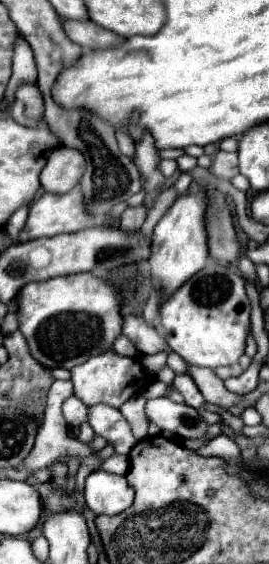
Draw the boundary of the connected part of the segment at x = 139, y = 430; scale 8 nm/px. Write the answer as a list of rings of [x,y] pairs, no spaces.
[[[135,395],[135,397],[131,397],[131,401],[127,401],[119,409],[123,413],[123,417],[129,421],[131,431],[133,431],[137,441],[141,441],[141,437],[147,437],[147,427],[149,427],[149,421],[145,417],[143,407],[145,407],[145,397],[143,395]]]

